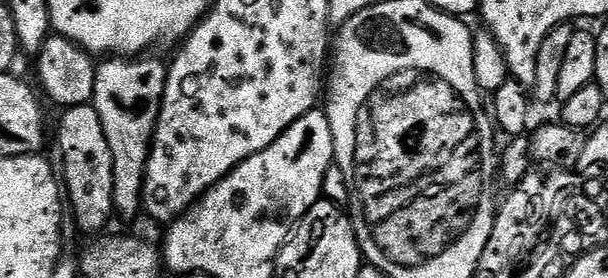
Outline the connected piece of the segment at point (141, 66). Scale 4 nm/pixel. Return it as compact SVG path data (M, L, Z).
M110 56L97 63L96 88L93 105L100 112L108 148L112 148L114 169L114 208L119 215L134 218L142 210L142 189L150 146L162 111L162 97L166 91L167 67L158 58L142 56L131 60L126 56Z

